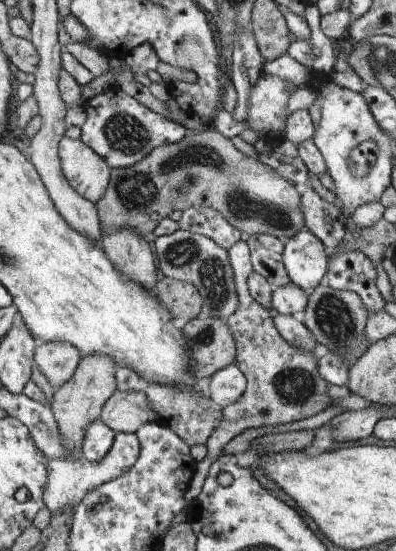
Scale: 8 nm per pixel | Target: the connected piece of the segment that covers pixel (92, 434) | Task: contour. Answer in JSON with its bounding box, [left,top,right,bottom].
[81,417,114,462]

